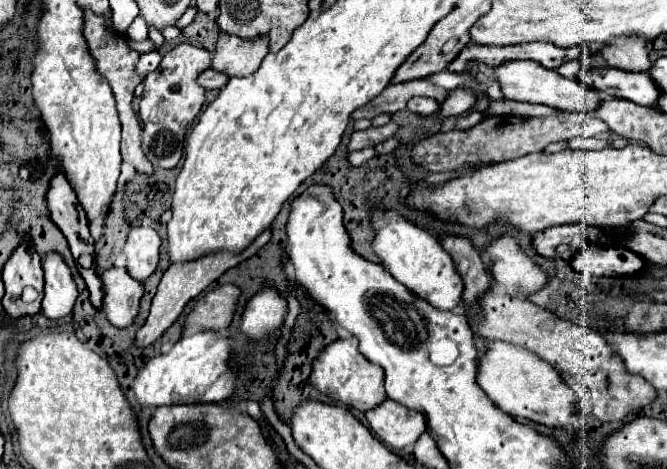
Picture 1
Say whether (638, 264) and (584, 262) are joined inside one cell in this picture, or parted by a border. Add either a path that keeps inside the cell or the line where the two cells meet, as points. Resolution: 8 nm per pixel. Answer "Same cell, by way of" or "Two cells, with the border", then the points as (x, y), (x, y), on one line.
Same cell, by way of (619, 269), (591, 259)

